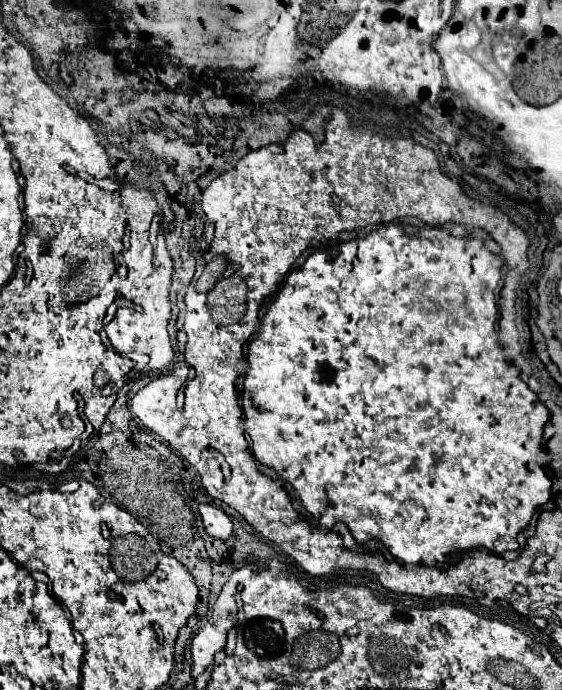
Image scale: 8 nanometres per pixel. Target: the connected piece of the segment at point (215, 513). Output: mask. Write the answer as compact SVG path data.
M199 504L199 514L203 518L207 534L211 534L213 538L225 540L233 534L233 522L221 508L215 508L213 504Z

